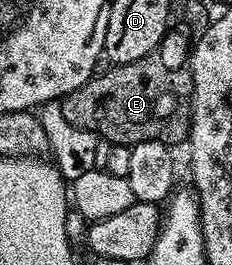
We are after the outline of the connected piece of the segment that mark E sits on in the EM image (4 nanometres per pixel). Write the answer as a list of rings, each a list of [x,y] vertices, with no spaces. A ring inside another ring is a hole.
[[[159,55],[142,57],[133,63],[111,65],[107,70],[96,72],[77,91],[62,98],[65,119],[72,125],[85,128],[112,145],[129,145],[160,141],[169,147],[175,147],[178,141],[186,142],[191,135],[191,82],[190,68],[174,69],[166,65]]]

